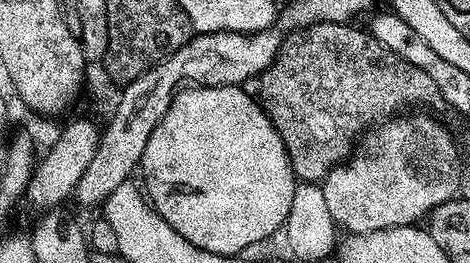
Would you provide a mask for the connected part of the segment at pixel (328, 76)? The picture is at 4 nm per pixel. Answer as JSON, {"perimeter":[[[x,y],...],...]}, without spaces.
{"perimeter":[[[318,19],[304,29],[295,29],[279,42],[279,50],[267,69],[259,74],[261,91],[257,98],[267,118],[273,123],[277,135],[285,143],[291,169],[303,183],[321,183],[329,173],[348,160],[355,137],[370,125],[387,123],[394,113],[410,105],[431,105],[440,100],[439,88],[421,67],[405,63],[401,55],[389,51],[371,36],[366,28],[354,29],[354,24]]]}

